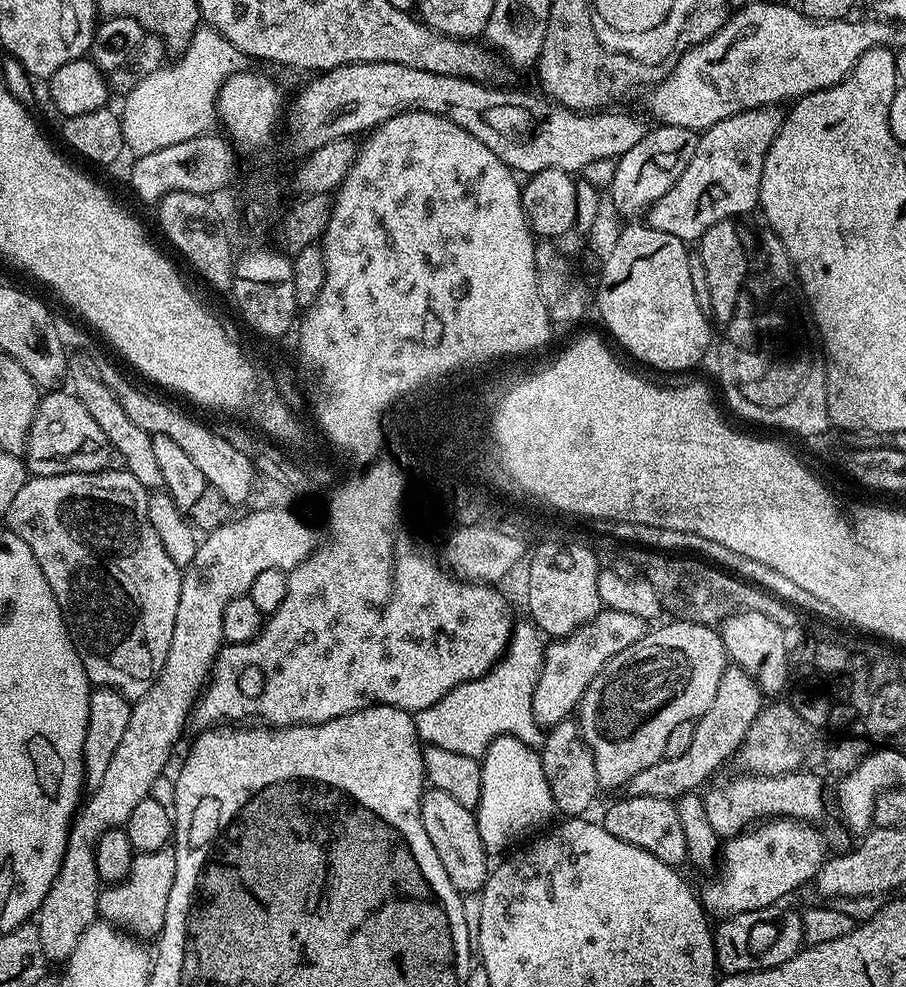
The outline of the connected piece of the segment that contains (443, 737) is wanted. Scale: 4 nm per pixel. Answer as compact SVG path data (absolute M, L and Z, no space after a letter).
M531 619L517 623L512 641L492 671L470 682L462 682L432 706L415 713L416 732L425 745L442 746L458 754L483 757L490 742L499 736L513 736L526 746L539 750L544 744L545 729L534 718L534 688L540 677L545 637Z

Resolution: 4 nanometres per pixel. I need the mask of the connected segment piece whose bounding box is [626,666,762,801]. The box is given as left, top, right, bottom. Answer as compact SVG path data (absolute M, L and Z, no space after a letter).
M735 666L728 667L722 682L718 684L718 694L714 694L710 710L695 721L694 738L691 739L686 754L680 758L659 760L654 766L646 766L646 770L634 774L634 778L630 778L626 785L627 795L675 801L682 794L697 791L701 787L699 784L707 785L717 775L715 772L731 756L733 759L739 753L742 742L761 707L762 693L750 678L750 674Z

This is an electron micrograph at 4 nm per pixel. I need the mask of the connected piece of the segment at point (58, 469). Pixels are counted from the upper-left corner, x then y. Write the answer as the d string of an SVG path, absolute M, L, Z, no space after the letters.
M48 390L41 395L40 405L34 414L34 422L28 435L28 451L26 467L32 476L53 476L67 472L102 472L109 467L108 459L113 459L114 449L108 439L102 434L98 422L90 418L86 406L71 391Z

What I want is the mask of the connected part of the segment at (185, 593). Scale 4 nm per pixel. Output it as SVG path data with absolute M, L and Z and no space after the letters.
M258 508L240 516L237 520L228 518L224 524L212 532L207 533L197 543L194 558L183 569L180 578L180 593L178 594L178 614L174 617L174 638L170 642L170 654L166 654L166 662L162 670L152 681L146 695L131 705L132 713L123 732L122 742L119 743L110 764L103 775L98 788L87 793L81 803L71 828L68 830L68 841L62 858L62 864L46 898L40 903L40 910L34 923L38 930L38 938L42 942L42 950L49 961L67 961L69 954L78 944L84 931L97 919L98 894L102 881L98 874L98 866L94 866L94 849L98 838L111 828L124 828L127 819L134 811L134 806L143 799L151 797L156 779L164 772L168 759L172 756L172 747L180 740L184 727L189 727L192 709L208 683L212 674L212 665L216 663L216 656L224 647L226 641L222 630L222 614L226 614L226 606L234 598L247 596L250 586L254 586L254 578L262 574L262 570L283 568L291 570L297 568L306 557L312 555L318 547L318 539L312 533L312 528L304 520L295 516L292 508L275 511L261 511Z

